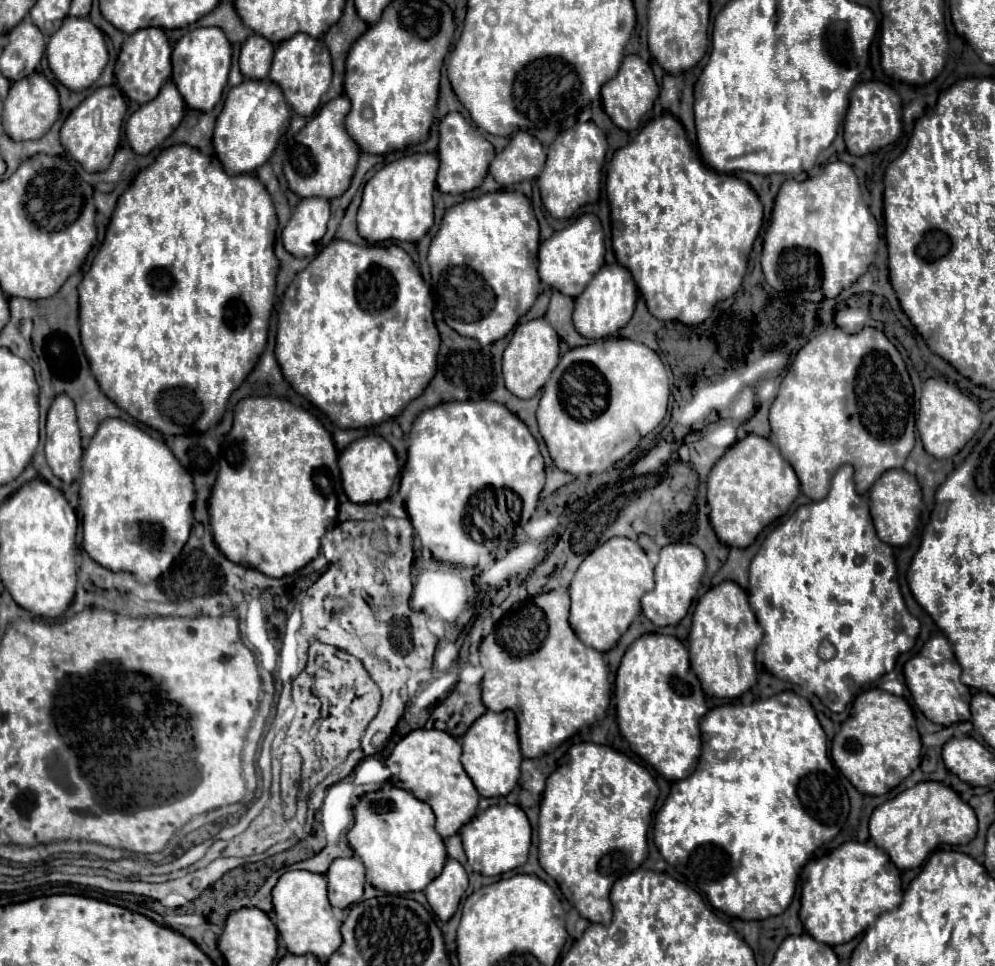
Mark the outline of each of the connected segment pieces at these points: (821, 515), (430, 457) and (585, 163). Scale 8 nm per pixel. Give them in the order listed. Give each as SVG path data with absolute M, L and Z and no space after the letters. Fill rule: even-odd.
M850 464L838 468L824 500L800 506L766 536L749 567L748 597L763 630L756 662L776 678L810 690L832 712L842 712L864 684L890 672L898 654L910 650L920 632L920 622L906 610L896 582L892 548L876 536L868 500L856 492ZM824 638L836 646L832 660L822 660L816 654Z
M464 400L438 404L434 408L424 410L414 420L409 441L406 466L400 480L400 494L404 498L406 512L416 534L420 536L422 546L430 548L434 560L462 566L478 564L484 546L468 538L468 532L462 528L462 518L468 498L486 486L492 486L494 490L510 490L522 500L520 522L528 522L528 518L532 516L540 492L544 488L544 458L528 426L518 416L514 416L504 404L492 400Z
M594 122L578 124L562 132L548 150L548 160L544 172L538 176L540 196L550 212L550 216L559 220L570 219L580 206L596 202L600 196L603 165L606 157L606 136Z

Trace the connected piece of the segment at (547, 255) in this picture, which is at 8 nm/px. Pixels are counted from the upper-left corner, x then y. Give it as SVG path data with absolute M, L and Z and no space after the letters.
M582 214L572 226L554 232L540 244L538 252L538 274L540 280L566 296L580 296L590 278L604 264L604 232L602 224L594 214Z

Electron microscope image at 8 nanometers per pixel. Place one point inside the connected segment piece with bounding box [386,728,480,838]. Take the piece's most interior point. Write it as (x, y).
(427, 763)

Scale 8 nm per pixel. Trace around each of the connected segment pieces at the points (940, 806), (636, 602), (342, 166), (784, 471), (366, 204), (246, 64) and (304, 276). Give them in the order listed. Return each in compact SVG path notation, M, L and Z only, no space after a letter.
M920 782L896 798L884 802L870 816L870 838L882 848L900 870L918 868L938 844L968 844L978 830L974 810L942 782Z
M610 538L586 556L570 584L570 624L576 636L598 652L612 650L640 614L640 598L650 592L652 586L654 568L644 550L630 538Z
M344 96L334 98L328 104L324 104L314 114L314 118L310 118L306 122L306 126L296 134L294 146L284 164L284 174L286 174L290 190L296 192L298 196L302 196L302 198L308 198L308 196L336 198L348 190L356 164L358 164L358 158L360 158L358 144L344 130L344 118L346 118L348 110L350 110L348 98L344 98Z
M748 434L716 462L708 476L710 522L718 540L726 546L748 548L766 526L790 510L798 492L800 482L780 450L770 440Z
M410 154L396 162L386 164L380 168L364 186L362 204L358 208L358 232L368 242L418 242L434 222L434 202L432 192L436 188L436 170L438 158L434 154Z
M252 34L240 52L240 72L252 80L264 80L272 64L274 46L264 36Z
M332 240L308 266L304 272L298 272L292 284L288 286L282 306L278 312L278 334L276 334L276 358L282 368L284 380L298 392L302 394L308 402L312 402L316 408L320 408L338 428L366 428L366 426L376 426L382 424L394 416L398 416L408 402L418 398L428 382L436 374L436 354L440 348L440 336L434 326L434 316L432 316L434 302L430 298L430 290L426 288L416 264L412 258L396 244L390 246L358 246L346 240Z

